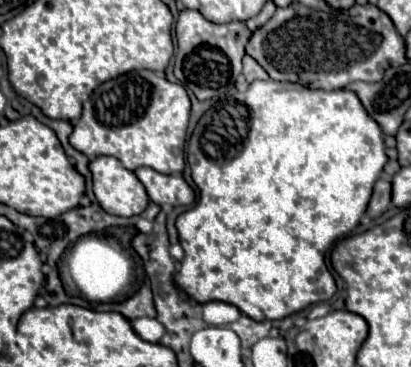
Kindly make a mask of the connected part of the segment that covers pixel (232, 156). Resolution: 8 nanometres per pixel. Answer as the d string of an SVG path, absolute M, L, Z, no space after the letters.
M258 80L258 82L252 82L246 92L236 92L236 94L232 94L232 96L228 96L228 98L216 102L216 104L200 118L200 122L196 124L196 128L194 128L194 132L192 132L190 144L188 144L188 162L190 162L190 166L192 166L192 178L194 178L194 182L196 182L198 188L200 188L200 200L198 200L198 204L196 204L194 208L186 210L186 212L180 214L178 220L176 220L176 228L178 228L178 234L180 234L180 244L182 244L182 248L184 248L184 260L180 262L178 274L176 274L176 278L174 278L174 280L176 280L176 286L182 288L190 298L194 298L194 300L200 302L200 304L206 304L206 302L212 302L212 300L220 300L220 302L234 304L240 312L244 312L246 316L250 316L250 318L254 318L254 320L280 320L280 318L286 318L286 316L290 316L290 314L294 314L294 312L300 312L300 310L304 310L304 308L308 308L308 306L312 306L312 304L328 302L328 300L334 296L334 292L336 292L336 282L334 282L334 276L332 276L330 270L328 270L326 254L328 254L328 250L332 248L332 244L334 244L338 238L342 238L344 234L352 232L352 230L358 226L358 222L360 222L360 218L362 218L362 214L366 212L366 206L368 206L368 202L370 202L372 188L374 188L376 180L380 178L380 172L382 172L384 164L388 162L388 156L386 156L386 146L384 146L384 138L382 138L382 130L380 130L378 122L374 122L374 120L366 114L366 108L362 106L360 98L358 98L352 90L330 90L330 92L328 92L328 90L320 90L320 88L314 90L314 88L310 88L310 86L296 84L296 82Z

